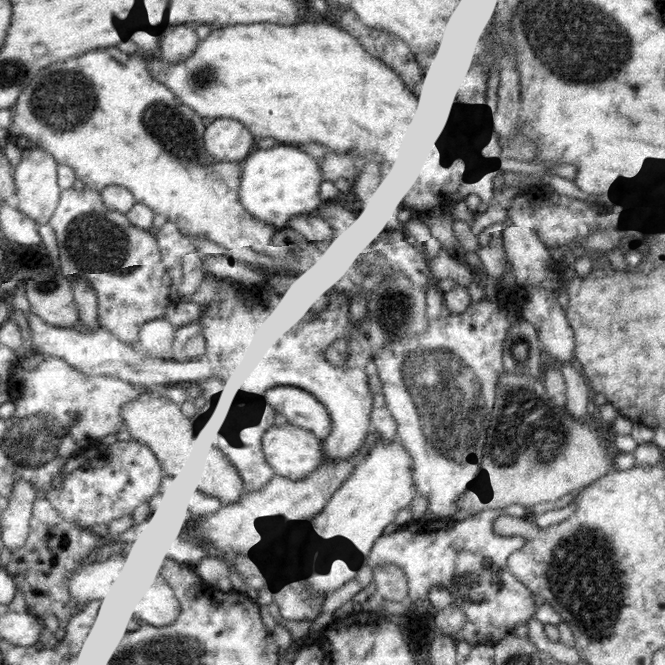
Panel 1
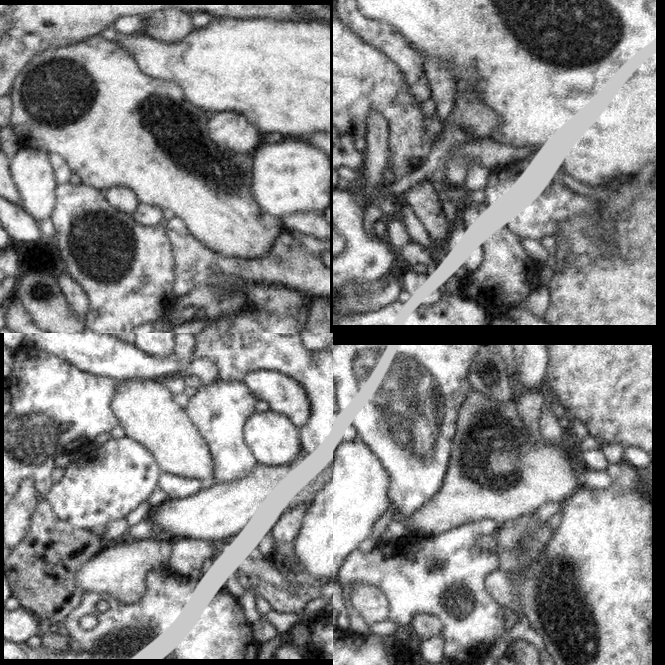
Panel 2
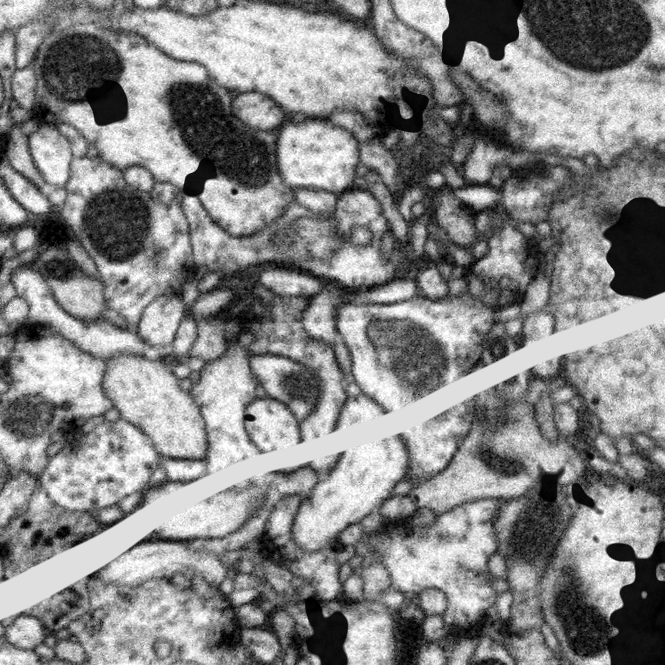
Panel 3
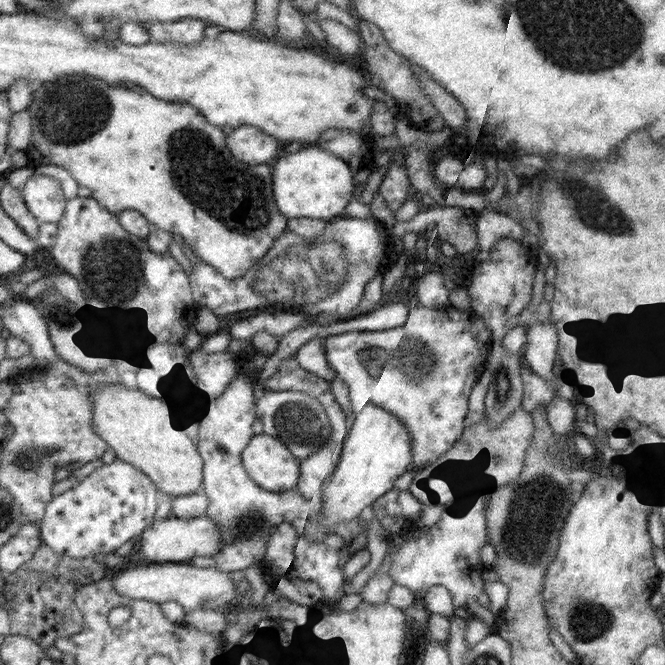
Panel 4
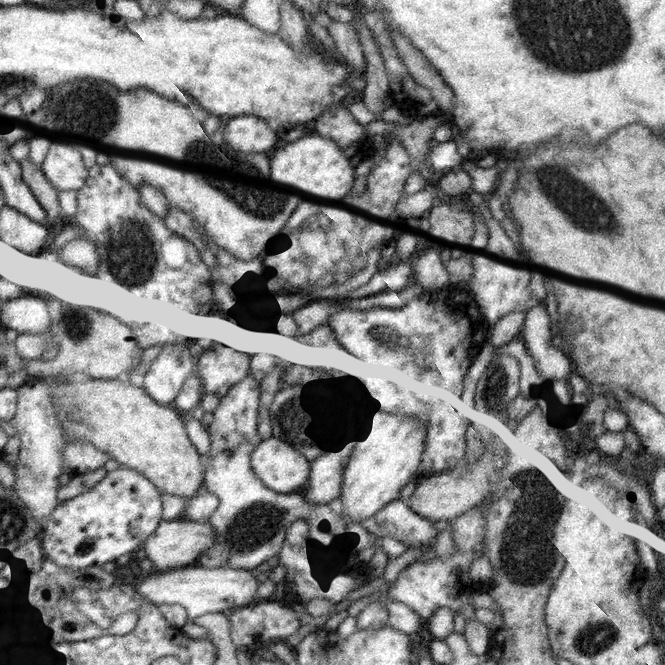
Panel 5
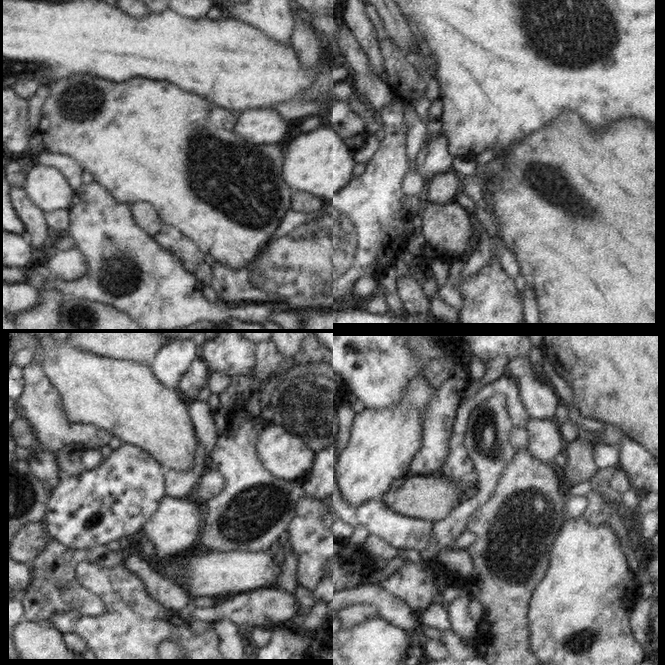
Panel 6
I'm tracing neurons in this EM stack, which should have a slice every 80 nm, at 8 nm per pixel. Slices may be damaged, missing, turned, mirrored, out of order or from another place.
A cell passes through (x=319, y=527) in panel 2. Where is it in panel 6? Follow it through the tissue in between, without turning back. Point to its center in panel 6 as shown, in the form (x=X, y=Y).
(x=383, y=440)

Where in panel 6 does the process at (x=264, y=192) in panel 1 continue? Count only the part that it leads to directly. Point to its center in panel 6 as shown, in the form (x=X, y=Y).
(x=325, y=164)

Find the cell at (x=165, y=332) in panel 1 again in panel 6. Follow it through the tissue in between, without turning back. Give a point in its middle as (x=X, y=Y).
(x=174, y=358)

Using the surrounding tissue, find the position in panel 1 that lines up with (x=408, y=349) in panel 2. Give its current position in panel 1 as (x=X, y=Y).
(x=444, y=340)

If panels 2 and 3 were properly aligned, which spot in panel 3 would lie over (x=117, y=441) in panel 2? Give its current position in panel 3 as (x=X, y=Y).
(x=116, y=422)

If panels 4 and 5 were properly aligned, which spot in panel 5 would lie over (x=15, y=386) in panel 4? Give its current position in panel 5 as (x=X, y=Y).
(x=21, y=393)

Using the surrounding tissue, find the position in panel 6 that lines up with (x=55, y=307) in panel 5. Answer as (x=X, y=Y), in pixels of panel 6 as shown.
(x=53, y=294)

